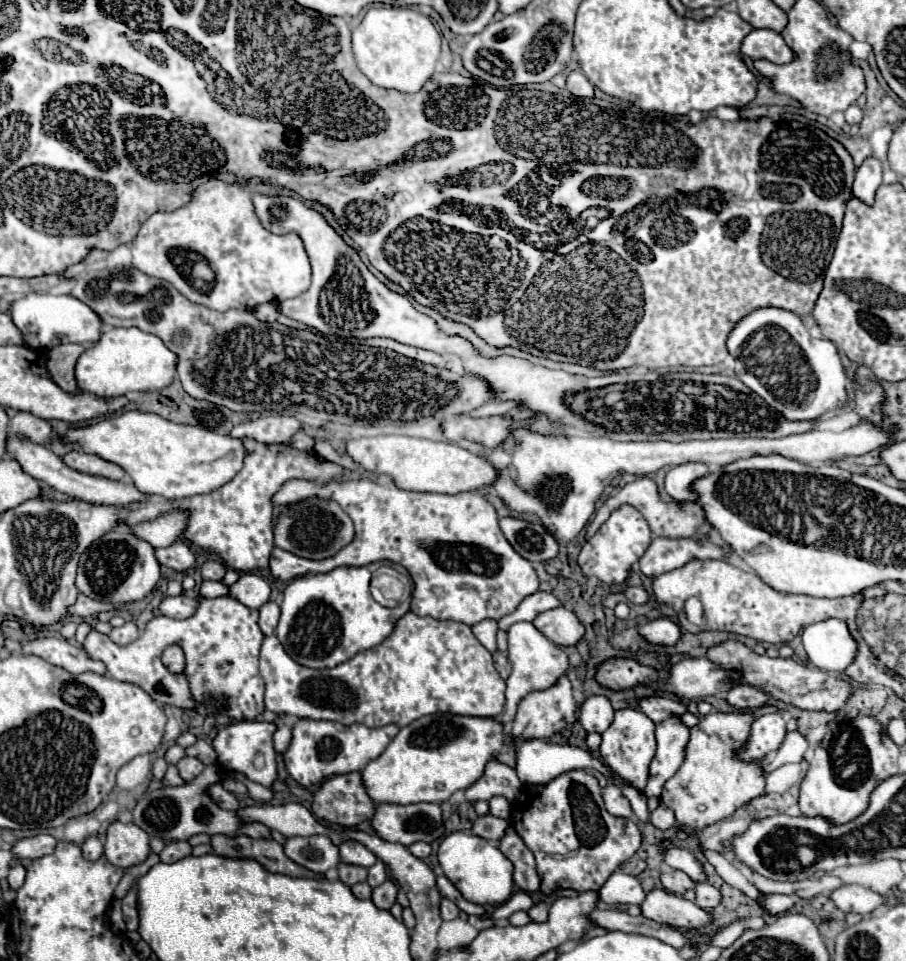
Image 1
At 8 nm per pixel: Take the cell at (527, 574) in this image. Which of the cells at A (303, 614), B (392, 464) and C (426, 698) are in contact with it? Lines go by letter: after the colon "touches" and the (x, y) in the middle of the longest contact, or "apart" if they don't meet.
A: touches (329, 571)
B: touches (434, 492)
C: touches (440, 619)

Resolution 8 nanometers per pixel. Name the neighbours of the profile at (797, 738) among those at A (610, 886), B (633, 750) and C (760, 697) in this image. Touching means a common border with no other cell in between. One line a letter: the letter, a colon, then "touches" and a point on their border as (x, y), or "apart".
A: apart
B: apart
C: apart

